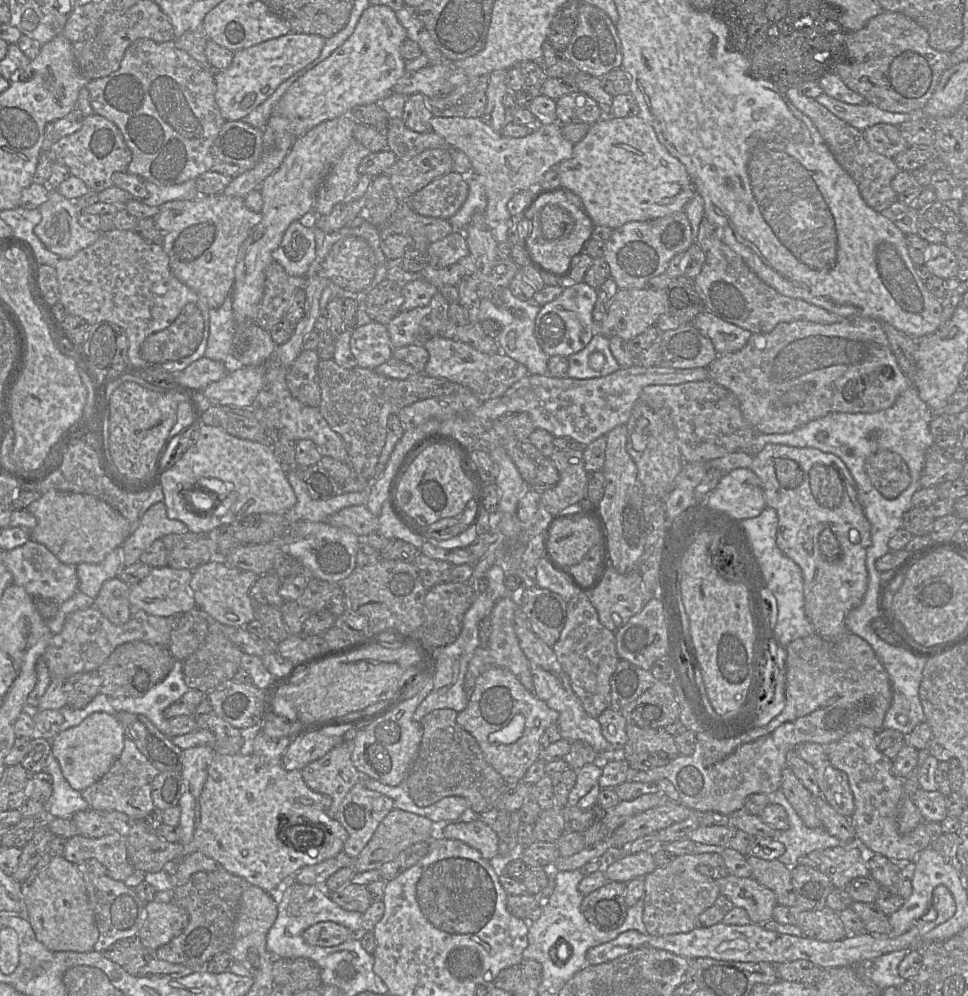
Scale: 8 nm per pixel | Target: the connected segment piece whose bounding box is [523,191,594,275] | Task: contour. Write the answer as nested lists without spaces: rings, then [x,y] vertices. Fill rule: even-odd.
[[[556,191],[539,195],[533,205],[529,209],[525,210],[524,217],[524,223],[527,225],[528,222],[529,224],[528,238],[525,240],[524,246],[528,252],[531,263],[554,274],[566,275],[571,265],[572,258],[584,251],[586,242],[591,238],[594,224],[589,216],[581,206],[573,204],[567,198],[566,192]],[[546,205],[559,206],[571,214],[574,219],[574,228],[568,236],[557,240],[548,240],[544,237],[540,223],[540,213]]]

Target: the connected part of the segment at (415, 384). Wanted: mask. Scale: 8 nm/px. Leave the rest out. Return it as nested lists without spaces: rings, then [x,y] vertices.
[[[333,359],[319,360],[318,383],[321,391],[319,410],[330,428],[345,441],[348,466],[354,475],[373,481],[375,468],[387,437],[388,417],[419,400],[452,394],[459,384],[441,377],[419,373],[407,379],[392,379],[372,369],[343,368]]]

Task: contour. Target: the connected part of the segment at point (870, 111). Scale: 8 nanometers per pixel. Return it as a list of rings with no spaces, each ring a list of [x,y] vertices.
[[[825,93],[815,99],[835,116],[861,131],[879,123],[899,126],[916,116],[916,113],[887,111],[868,102],[848,104]]]

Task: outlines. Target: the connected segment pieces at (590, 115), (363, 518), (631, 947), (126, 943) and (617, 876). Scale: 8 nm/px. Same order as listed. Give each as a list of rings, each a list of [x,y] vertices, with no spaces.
[[[571,92],[555,101],[557,122],[561,126],[577,122],[592,125],[603,117],[598,103],[584,92]]]
[[[354,505],[332,514],[325,522],[334,527],[347,528],[365,539],[367,535],[378,530],[379,518],[366,505]]]
[[[636,930],[623,932],[614,940],[589,949],[586,954],[587,964],[597,965],[614,960],[647,945],[650,937]]]
[[[138,935],[119,940],[101,953],[133,976],[139,975],[140,969],[153,956],[153,953],[143,945]]]
[[[642,851],[633,854],[624,854],[605,871],[608,881],[627,884],[634,878],[643,878],[656,868],[653,851]]]

